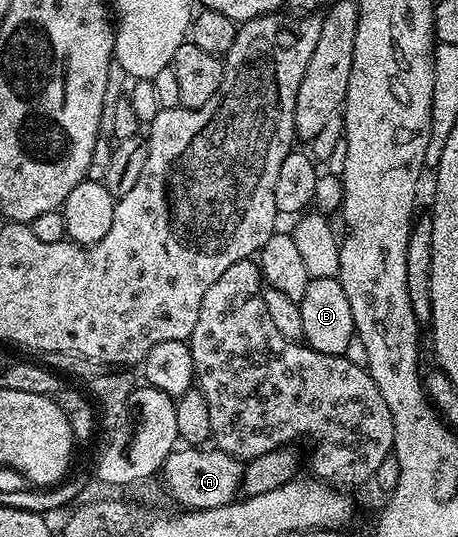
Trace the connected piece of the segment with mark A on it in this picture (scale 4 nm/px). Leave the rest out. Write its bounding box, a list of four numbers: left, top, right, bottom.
[161,445,244,511]

